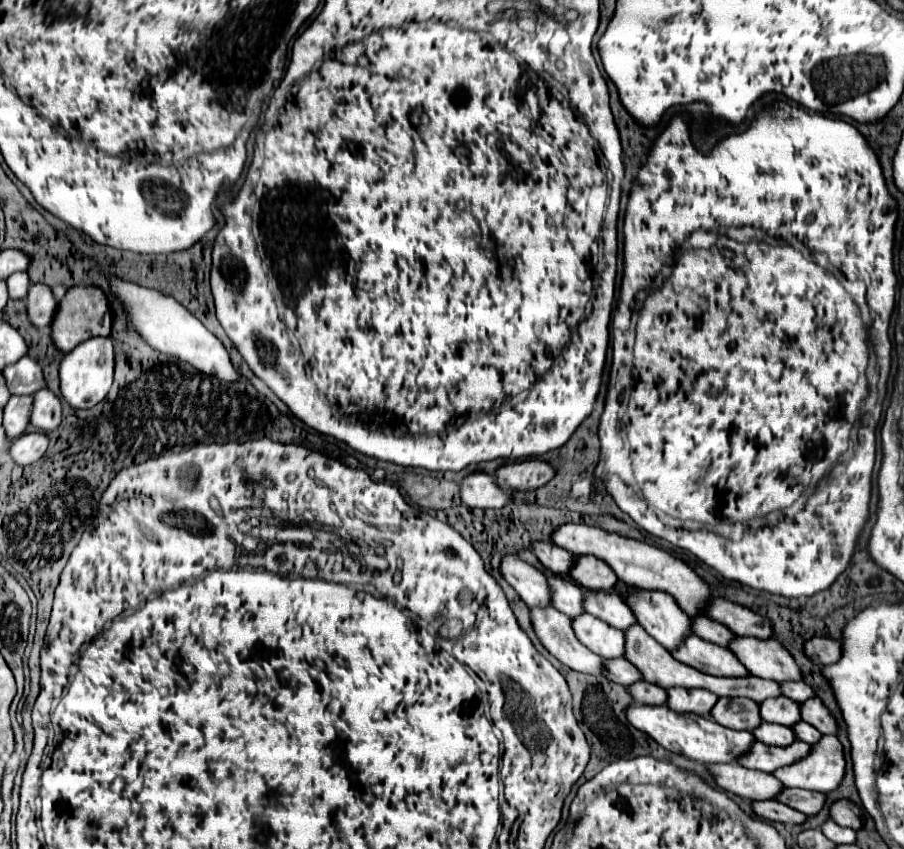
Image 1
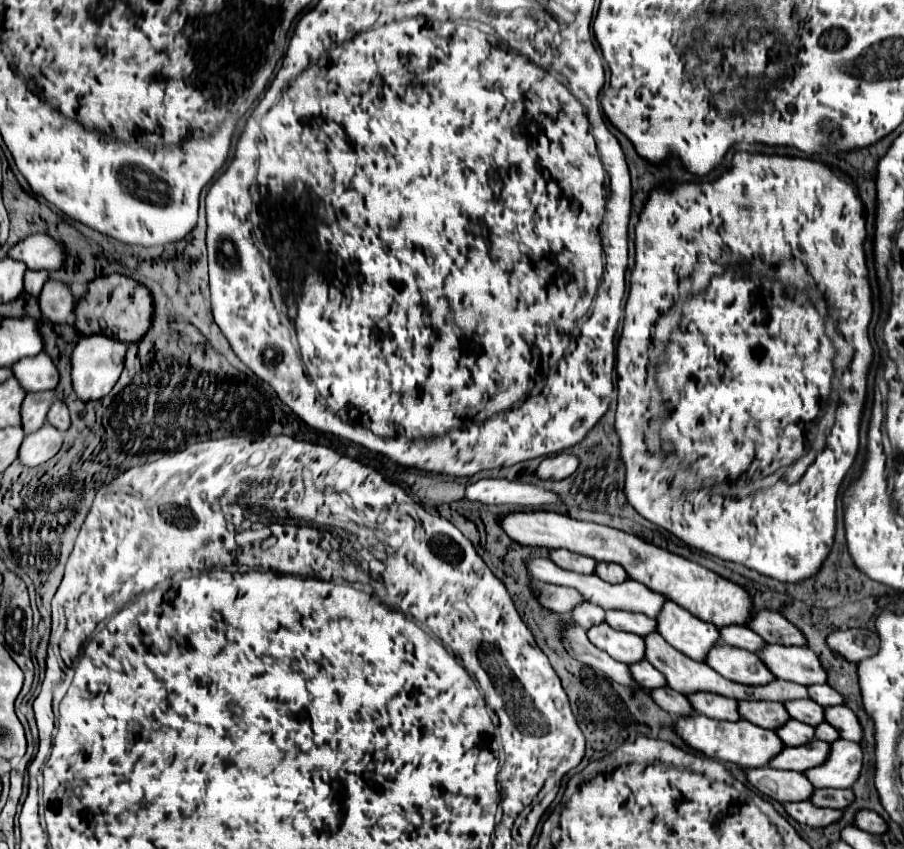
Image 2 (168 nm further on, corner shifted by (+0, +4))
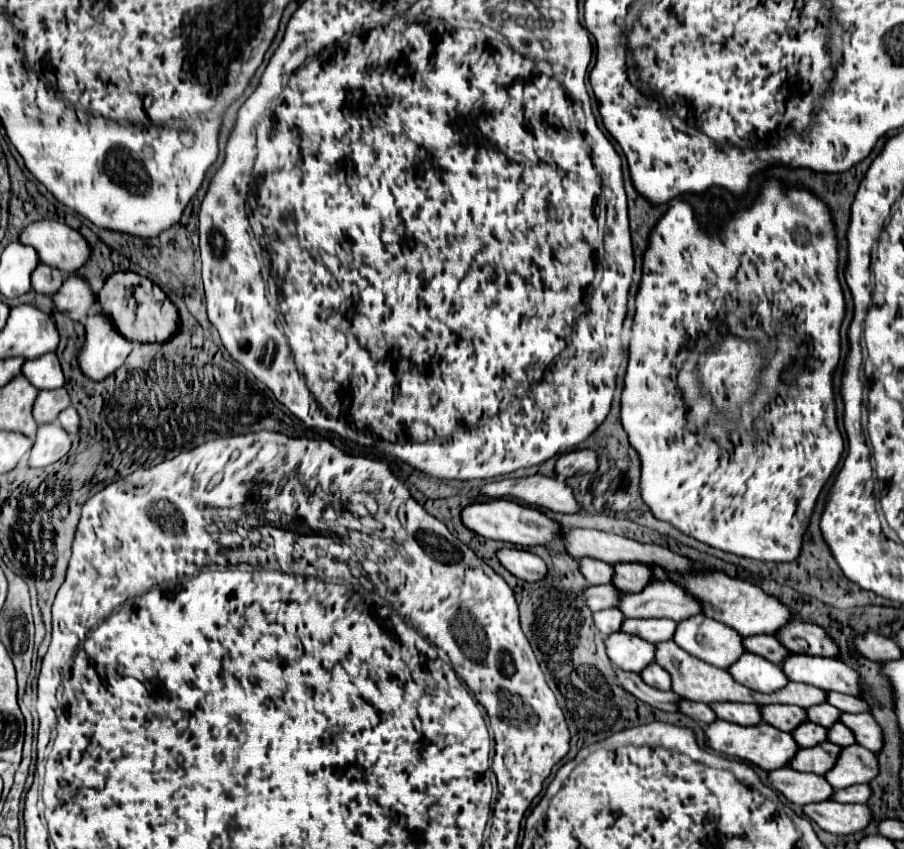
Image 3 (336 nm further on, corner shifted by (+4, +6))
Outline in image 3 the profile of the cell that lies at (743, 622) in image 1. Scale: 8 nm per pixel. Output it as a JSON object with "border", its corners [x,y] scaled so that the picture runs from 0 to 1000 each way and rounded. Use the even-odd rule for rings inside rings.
{"border":[[[876,731],[869,739],[865,739],[858,746],[858,750],[876,769],[927,776],[927,760],[923,760],[923,753],[918,753],[916,746],[905,736]]]}

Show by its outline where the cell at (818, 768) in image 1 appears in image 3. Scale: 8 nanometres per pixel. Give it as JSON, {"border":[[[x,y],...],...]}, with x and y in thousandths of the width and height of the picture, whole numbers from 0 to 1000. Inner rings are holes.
{"border":[[[951,878],[934,880],[923,906],[912,915],[923,929],[940,927],[947,922],[962,922],[971,913],[971,894],[965,885]]]}

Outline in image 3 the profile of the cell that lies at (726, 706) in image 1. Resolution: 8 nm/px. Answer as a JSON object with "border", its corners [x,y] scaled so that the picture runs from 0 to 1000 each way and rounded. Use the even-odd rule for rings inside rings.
{"border":[[[845,830],[843,845],[863,861],[878,861],[883,854],[894,849],[892,835],[881,830]]]}

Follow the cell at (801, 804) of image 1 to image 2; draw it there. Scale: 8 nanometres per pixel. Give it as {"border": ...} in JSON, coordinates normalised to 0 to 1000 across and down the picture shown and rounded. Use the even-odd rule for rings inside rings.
{"border":[[[900,929],[896,936],[896,946],[903,951],[918,951],[918,953],[931,953],[940,948],[945,941],[942,929]]]}

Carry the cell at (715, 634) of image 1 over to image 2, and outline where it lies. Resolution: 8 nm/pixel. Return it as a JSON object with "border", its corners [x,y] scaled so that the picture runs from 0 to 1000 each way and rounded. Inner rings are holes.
{"border":[[[808,736],[808,739],[799,739],[794,741],[799,743],[799,755],[805,760],[812,760],[816,764],[825,764],[832,769],[838,769],[845,760],[845,753],[841,748],[836,748],[834,743],[830,743],[827,739],[816,739],[816,736]]]}

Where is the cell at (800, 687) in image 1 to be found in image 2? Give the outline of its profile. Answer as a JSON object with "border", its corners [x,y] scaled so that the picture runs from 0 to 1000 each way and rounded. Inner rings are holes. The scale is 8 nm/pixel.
{"border":[[[896,807],[894,814],[896,814],[896,823],[903,826],[905,830],[909,830],[909,833],[931,830],[931,819],[927,819],[927,816],[925,816],[920,809],[916,809],[916,807]]]}

